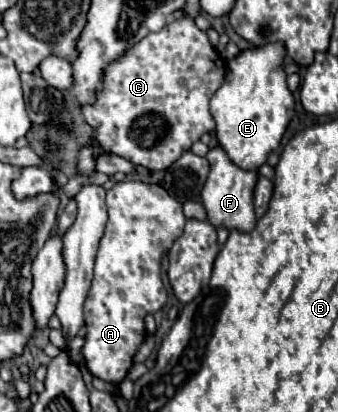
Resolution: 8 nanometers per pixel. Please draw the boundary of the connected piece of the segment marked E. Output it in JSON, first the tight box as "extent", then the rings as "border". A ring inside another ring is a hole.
{"extent":[210,44,294,170],"border":[[[266,44],[240,52],[228,62],[226,82],[210,100],[218,146],[242,170],[258,170],[266,164],[268,154],[280,146],[282,134],[292,120],[294,98],[286,86],[286,74],[282,70],[284,54],[282,44]]]}

